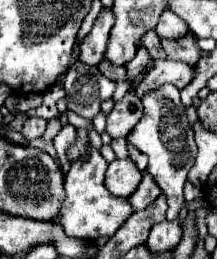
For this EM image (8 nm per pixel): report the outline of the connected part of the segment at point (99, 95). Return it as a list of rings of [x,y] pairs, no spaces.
[[[78,60],[68,70],[64,80],[68,110],[84,116],[86,120],[92,120],[100,112],[100,104],[112,98],[114,88],[116,84],[104,78],[100,70],[96,68],[84,70],[84,66],[80,66],[80,60]]]

